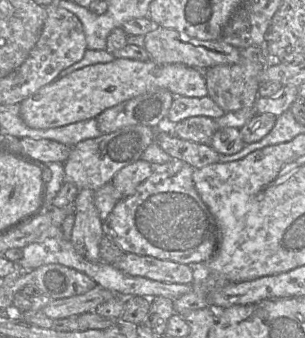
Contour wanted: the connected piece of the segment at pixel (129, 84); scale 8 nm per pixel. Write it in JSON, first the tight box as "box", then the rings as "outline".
{"box":[20,58,208,129],"outline":[[[115,58],[108,63],[93,64],[75,70],[67,76],[55,80],[40,88],[20,103],[20,116],[24,123],[34,129],[49,129],[68,124],[96,118],[104,110],[114,107],[124,101],[130,100],[151,89],[165,88],[175,97],[201,98],[208,95],[204,71],[186,66],[184,64],[159,64],[152,59],[148,61],[132,60],[127,58]]]}

